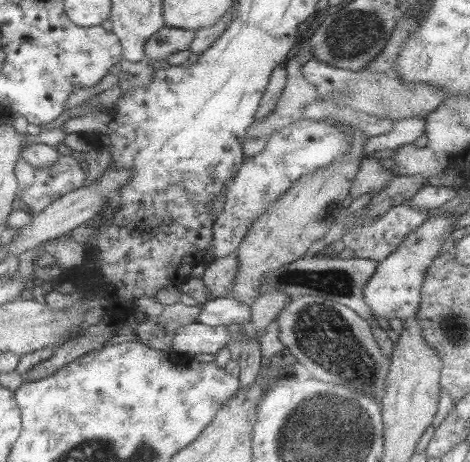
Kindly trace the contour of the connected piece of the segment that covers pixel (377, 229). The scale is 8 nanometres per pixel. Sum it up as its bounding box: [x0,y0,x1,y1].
[341,198,430,263]

